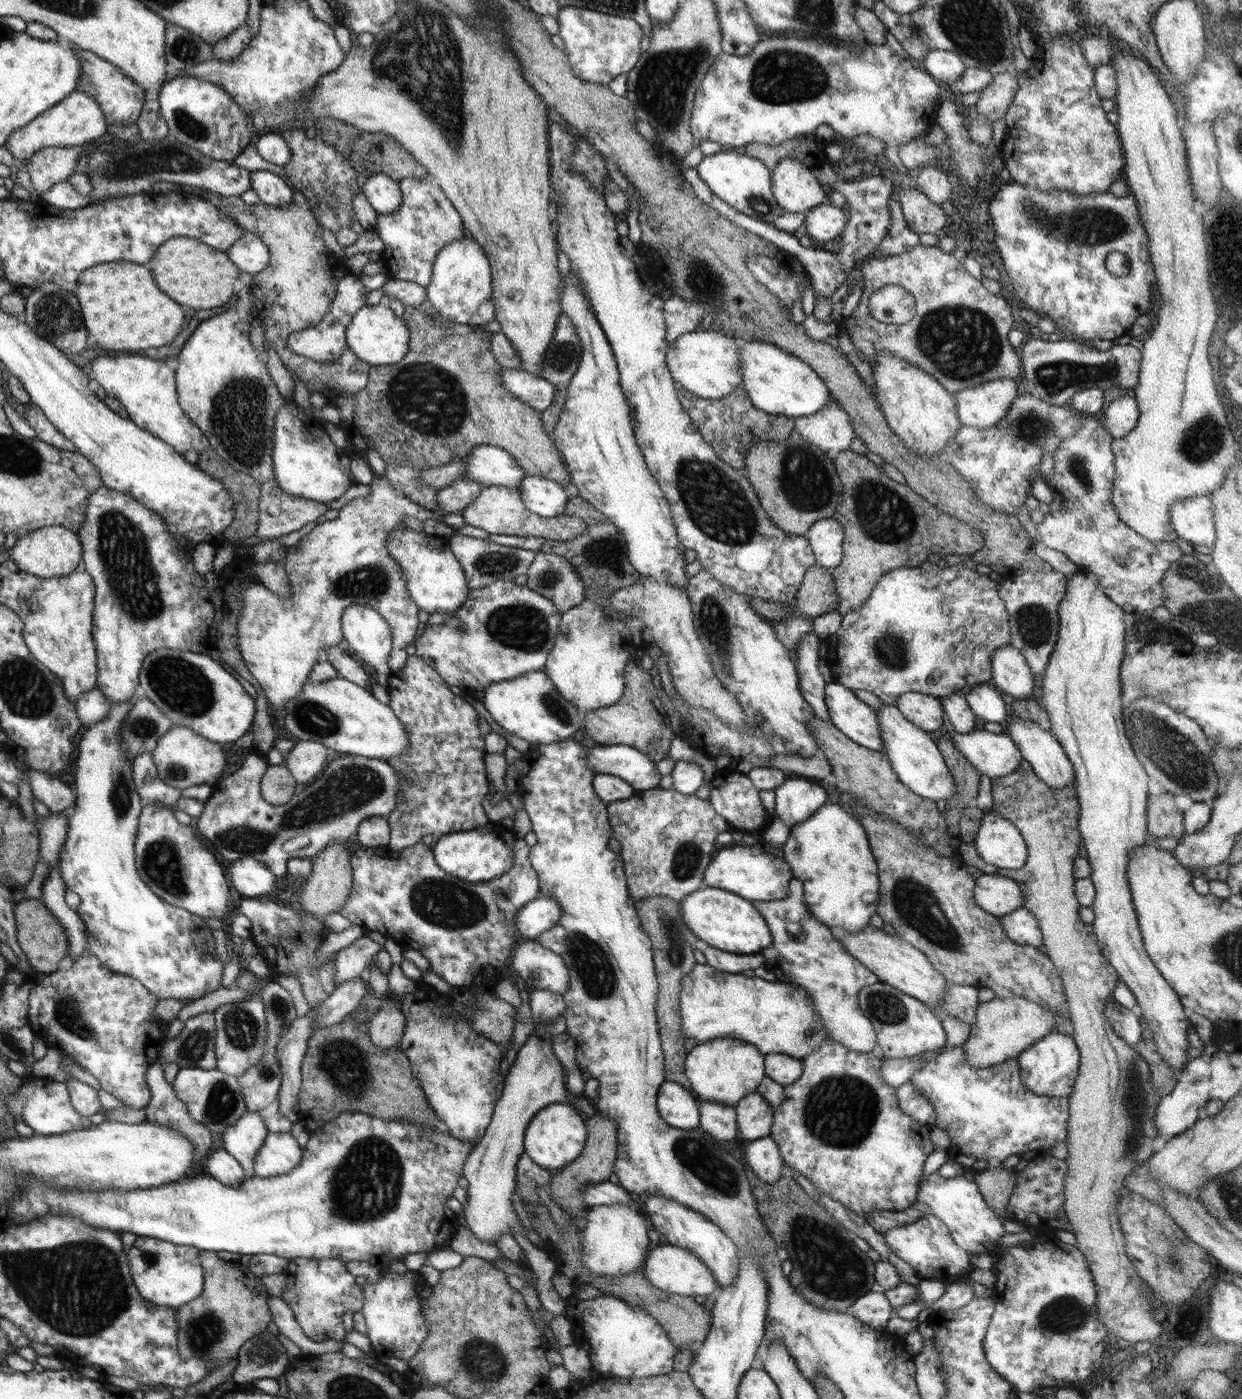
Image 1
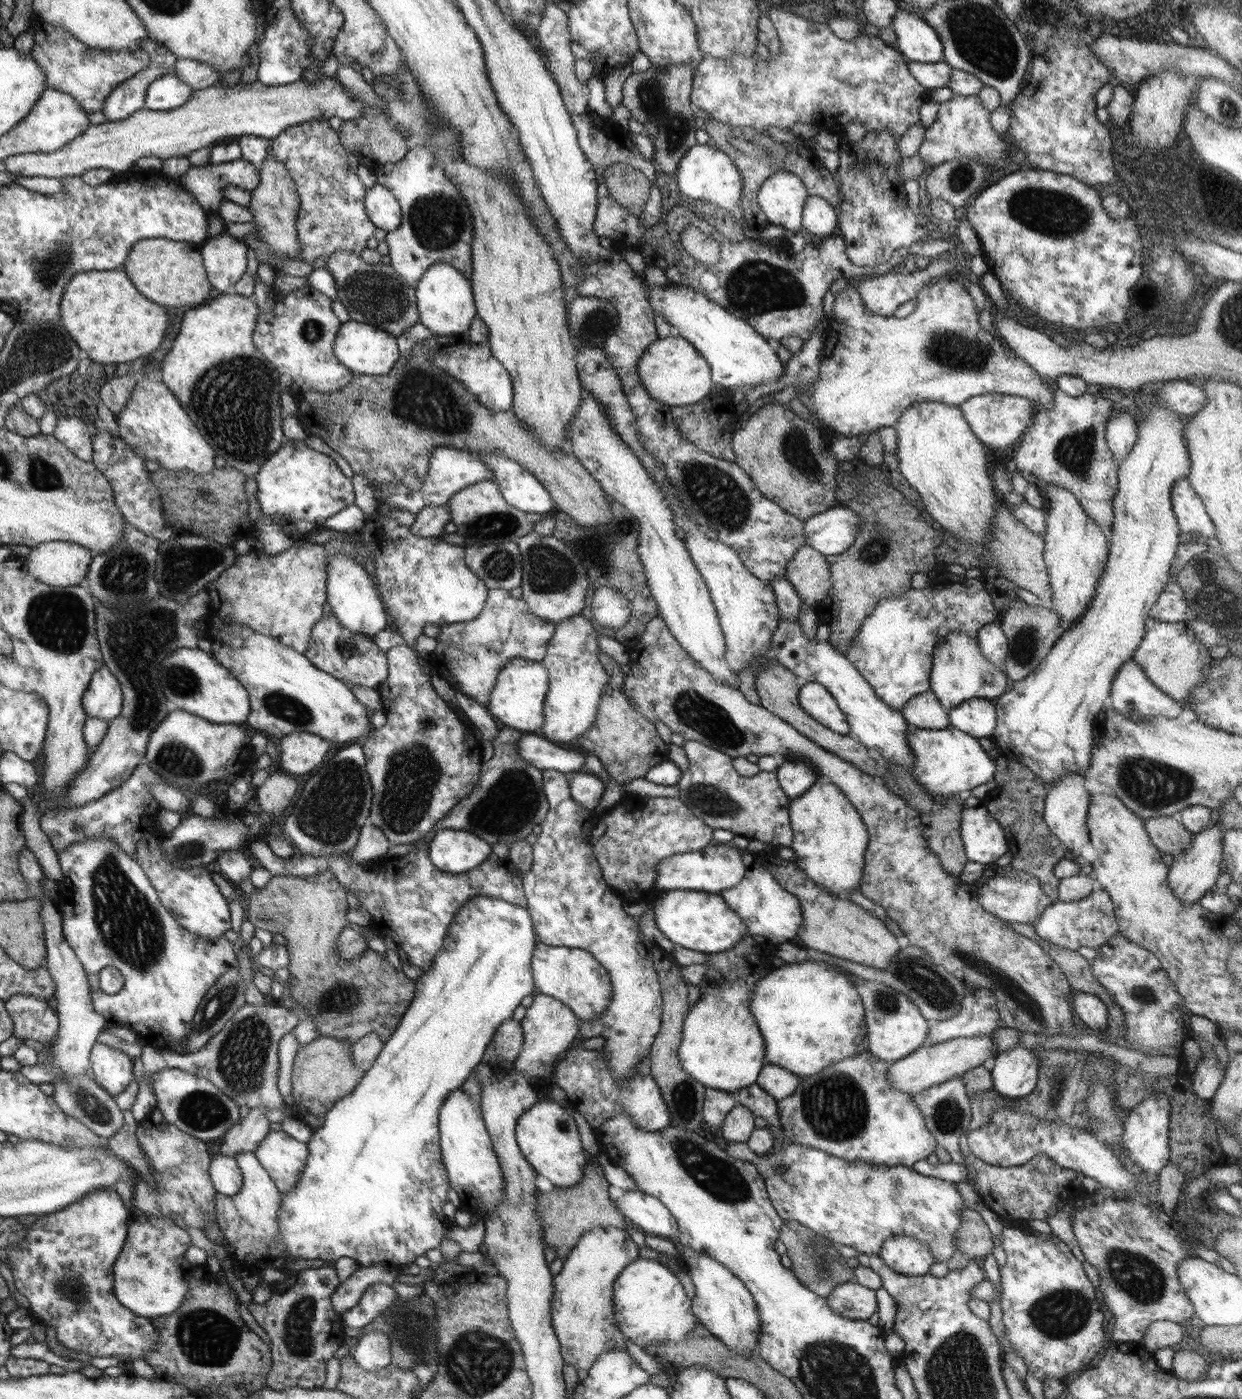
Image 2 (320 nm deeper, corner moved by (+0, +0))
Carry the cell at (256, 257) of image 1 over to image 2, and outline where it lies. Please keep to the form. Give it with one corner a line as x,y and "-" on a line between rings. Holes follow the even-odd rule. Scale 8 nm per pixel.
226,232
201,244
208,279
220,293
230,290
244,276
246,252
246,245
240,238

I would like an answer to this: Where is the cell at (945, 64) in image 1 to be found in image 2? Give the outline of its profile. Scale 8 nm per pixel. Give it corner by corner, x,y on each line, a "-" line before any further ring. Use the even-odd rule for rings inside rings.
903,5
895,12
890,27
897,36
897,49
908,60
920,64
938,64
945,60
938,33
916,13
905,11

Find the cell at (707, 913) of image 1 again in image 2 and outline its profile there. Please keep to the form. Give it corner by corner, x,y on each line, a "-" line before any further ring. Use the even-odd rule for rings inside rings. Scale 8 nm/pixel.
690,890
663,891
652,903
658,930
675,946
698,952
723,953
747,936
743,920
719,894

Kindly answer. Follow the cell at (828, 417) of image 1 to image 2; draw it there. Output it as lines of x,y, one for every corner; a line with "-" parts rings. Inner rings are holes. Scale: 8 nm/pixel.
947,276
940,277
925,284
925,287
918,291
915,301
917,302
916,308
914,312
908,316
902,318
896,316
881,317
865,308
861,296
855,289
855,286
853,286
853,283
849,283
846,288
835,295
832,317
828,319
827,335
825,336
825,346
823,349
823,357
820,361
817,381
811,384
807,390
801,390
799,394
802,402
810,410
810,413
816,414
816,418
818,418
826,428
842,436
858,436
866,432
874,432
883,426
894,427
898,419
902,416
902,413
907,408
914,406
917,402
942,402
950,406
958,407
973,396
991,394
991,392
1008,394
1010,396
1021,396
1022,398
1031,400
1034,404
1039,403
1041,409
1051,408
1051,406
1053,406
1053,385
1042,380
1041,376
1024,359
1018,358
1014,353
1011,353
1010,350
1004,346
1003,342
995,337
994,333
988,334
980,326
978,322
979,313
976,312
974,299
962,283
950,281

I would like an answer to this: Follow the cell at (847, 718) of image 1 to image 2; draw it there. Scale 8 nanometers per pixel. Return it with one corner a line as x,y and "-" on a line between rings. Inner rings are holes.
808,682
798,692
800,706
814,720
841,735
850,735
846,715
840,710
836,699
817,683

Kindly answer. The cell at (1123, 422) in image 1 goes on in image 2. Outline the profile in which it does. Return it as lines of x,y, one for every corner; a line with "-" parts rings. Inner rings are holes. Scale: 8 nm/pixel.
1120,413
1107,422
1107,445
1118,461
1125,460
1137,441
1137,424
1130,414

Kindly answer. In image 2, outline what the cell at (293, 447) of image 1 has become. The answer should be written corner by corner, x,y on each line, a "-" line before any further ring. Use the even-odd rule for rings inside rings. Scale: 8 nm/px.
289,441
283,444
268,460
262,464
255,476
258,490
256,500
260,503
263,516
271,516
280,524
292,524
294,536
302,536
319,527
326,519
337,515
344,508
355,503
352,481
327,454
312,450
304,441

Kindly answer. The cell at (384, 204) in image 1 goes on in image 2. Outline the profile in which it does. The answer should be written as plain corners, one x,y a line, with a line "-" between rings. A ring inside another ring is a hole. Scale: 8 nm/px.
376,183
369,188
366,195
366,213
372,217
374,224
386,232
397,230
401,226
403,215
398,200
385,186

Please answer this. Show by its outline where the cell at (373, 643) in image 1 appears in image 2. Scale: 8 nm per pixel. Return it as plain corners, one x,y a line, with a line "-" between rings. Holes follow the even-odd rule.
336,552
330,554
328,565
329,579
326,584
327,602
332,608
334,618
338,618
340,624
354,632
372,637
388,626
388,614
384,608
385,601
380,600
370,576
364,572
364,566
350,556

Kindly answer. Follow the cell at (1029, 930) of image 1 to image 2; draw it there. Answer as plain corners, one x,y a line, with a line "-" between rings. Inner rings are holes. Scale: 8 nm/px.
1106,891
1092,892
1082,900
1074,902
1053,902
1045,908
1036,924
1032,924
1036,934
1047,942
1059,947
1077,950
1080,946
1098,949
1119,932
1115,906

